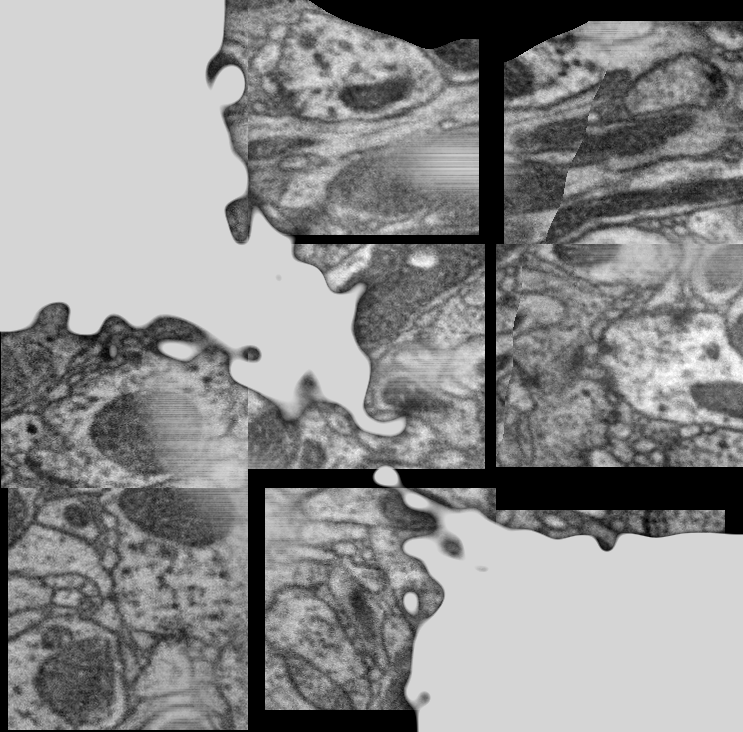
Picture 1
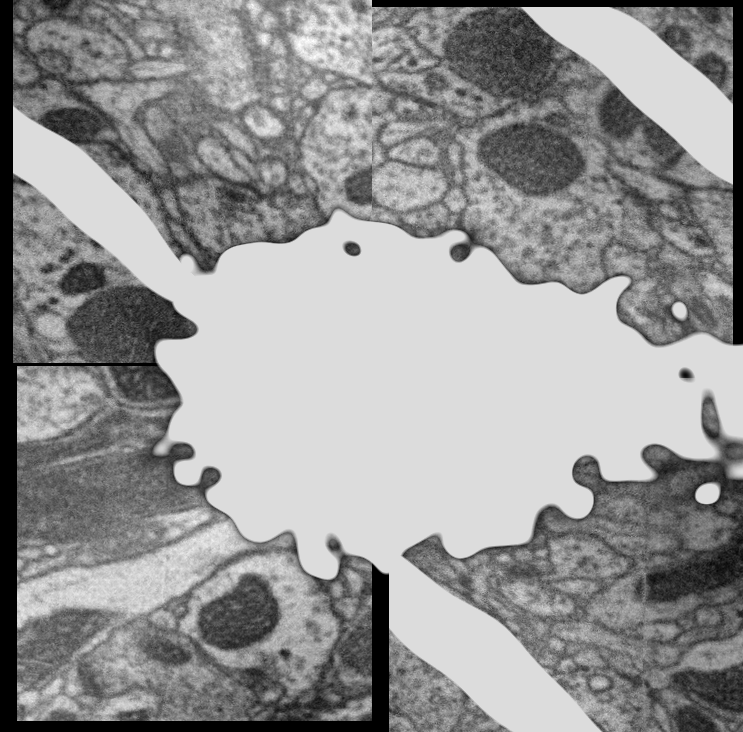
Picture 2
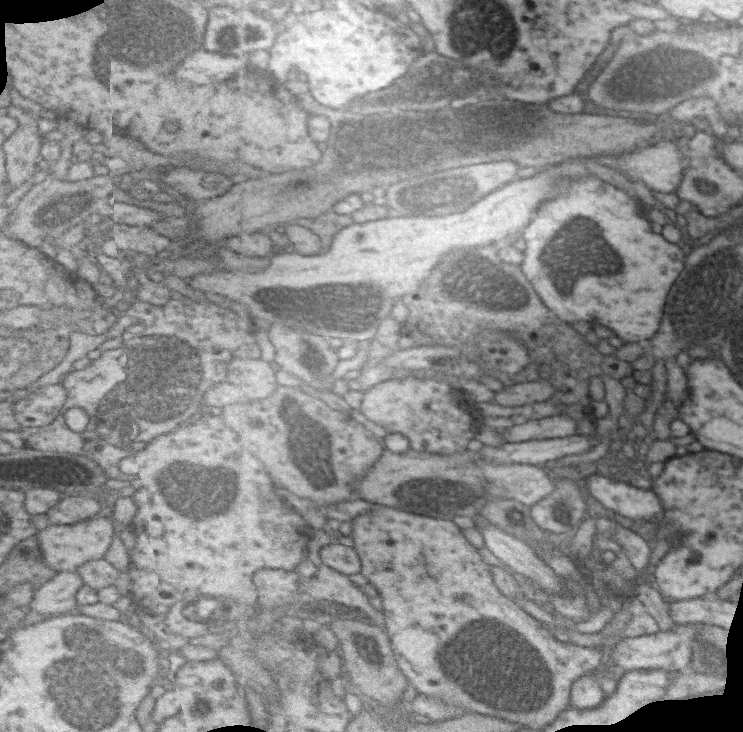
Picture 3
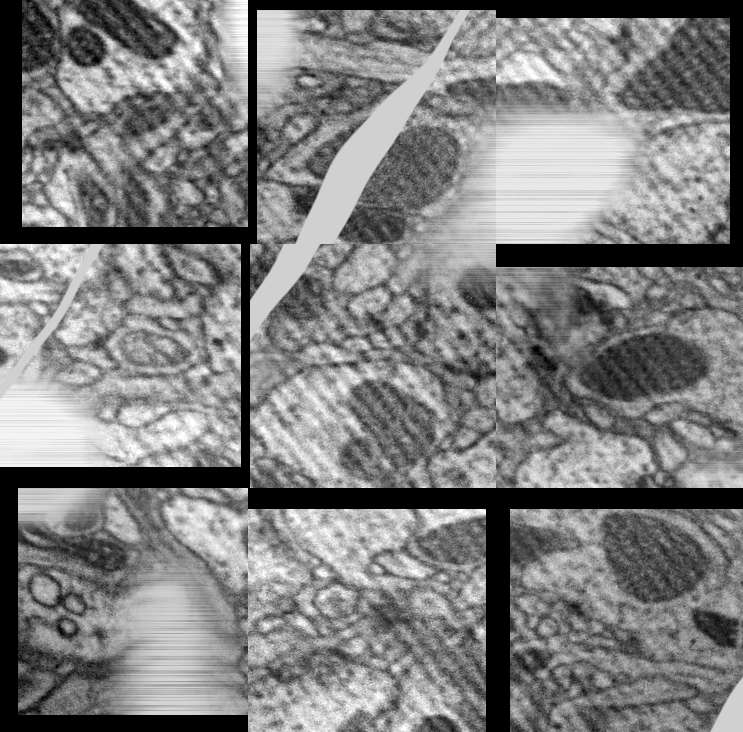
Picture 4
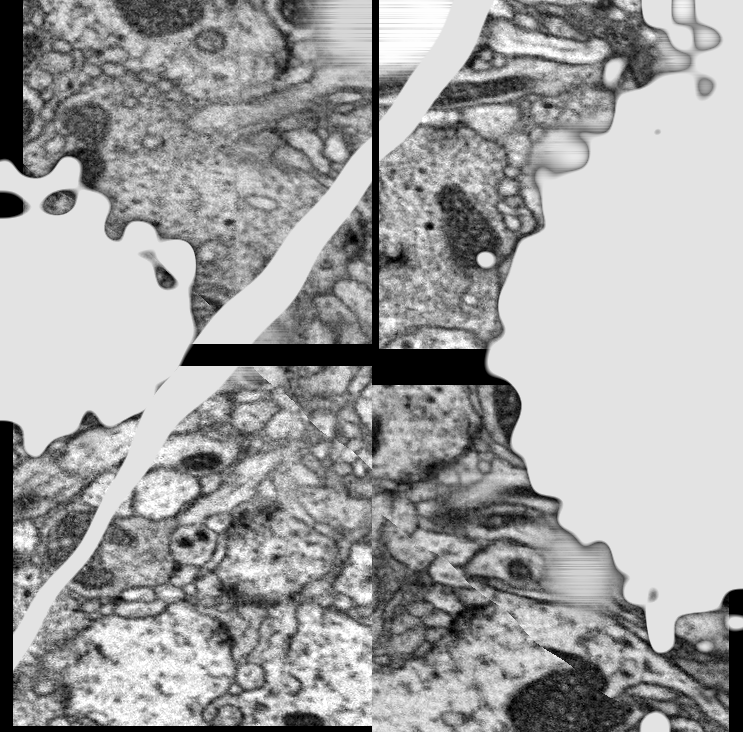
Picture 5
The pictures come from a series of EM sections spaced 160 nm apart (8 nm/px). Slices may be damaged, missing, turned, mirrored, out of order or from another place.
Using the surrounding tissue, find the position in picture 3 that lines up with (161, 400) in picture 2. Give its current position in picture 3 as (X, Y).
(496, 49)

